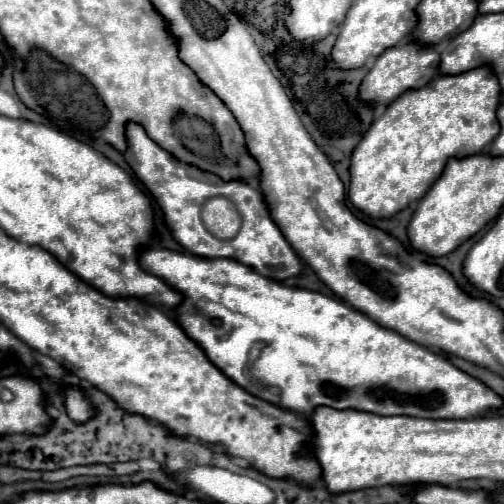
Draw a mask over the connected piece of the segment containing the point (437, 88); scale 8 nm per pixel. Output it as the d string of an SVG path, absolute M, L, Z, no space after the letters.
M475 68L459 76L435 76L427 86L409 90L375 116L369 132L353 150L349 164L349 202L365 216L379 220L391 218L409 204L421 200L431 184L441 176L449 158L465 158L485 152L499 132L495 110L501 100L497 76L487 68Z

